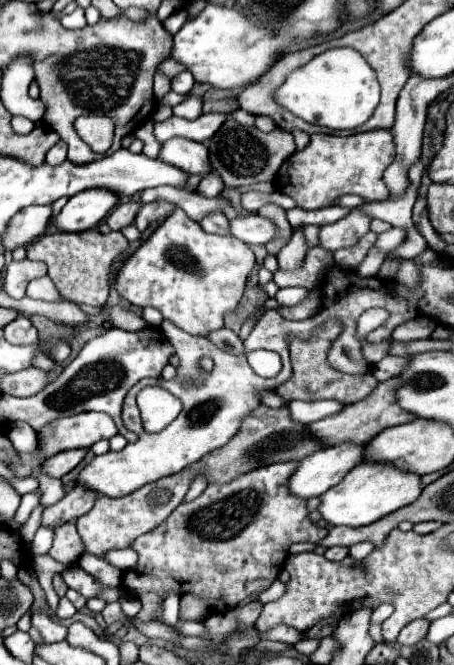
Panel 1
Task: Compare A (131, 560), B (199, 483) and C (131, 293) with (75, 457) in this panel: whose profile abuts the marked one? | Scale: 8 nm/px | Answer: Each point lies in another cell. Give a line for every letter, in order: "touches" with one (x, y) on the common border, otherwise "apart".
A: apart
B: apart
C: apart

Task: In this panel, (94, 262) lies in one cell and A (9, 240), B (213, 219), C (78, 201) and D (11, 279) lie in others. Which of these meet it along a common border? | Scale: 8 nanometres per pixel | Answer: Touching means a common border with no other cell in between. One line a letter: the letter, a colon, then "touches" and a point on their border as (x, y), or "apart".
A: touches (36, 240)
B: apart
C: touches (75, 231)
D: touches (40, 261)

